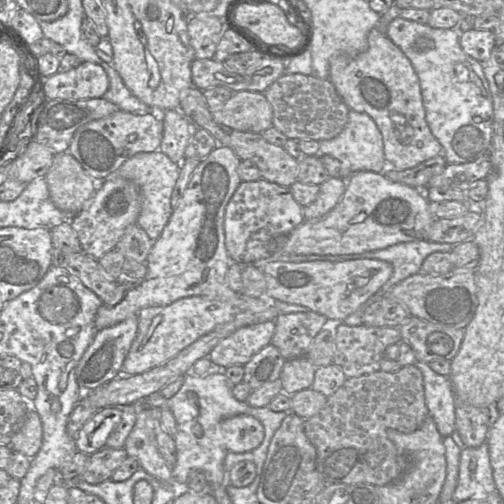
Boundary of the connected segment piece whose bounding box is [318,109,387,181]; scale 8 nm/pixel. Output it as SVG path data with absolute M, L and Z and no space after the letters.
M350 109L348 121L342 132L330 140L318 142L320 145L318 155L327 155L337 159L345 170L344 180L346 181L351 174L359 171L383 173L387 168L382 134L375 121L365 113Z

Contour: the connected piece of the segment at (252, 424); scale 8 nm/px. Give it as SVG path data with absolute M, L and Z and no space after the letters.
M242 414L224 419L221 424L228 452L245 453L257 448L264 439L262 423L251 415Z

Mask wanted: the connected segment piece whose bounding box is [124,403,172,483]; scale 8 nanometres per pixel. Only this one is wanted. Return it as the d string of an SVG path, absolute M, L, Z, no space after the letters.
M141 403L133 404L138 404L137 418L132 431L125 441L124 449L126 450L128 456L135 457L138 460L140 467L148 474L161 482L172 483L172 468L167 465L158 451L152 418L148 414L148 409Z

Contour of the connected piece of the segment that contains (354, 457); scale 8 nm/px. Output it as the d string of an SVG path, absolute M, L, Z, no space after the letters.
M410 365L395 373L380 370L347 378L319 413L304 420L303 429L315 447L316 469L325 487L357 483L382 486L400 478L408 467L405 455L387 437L387 429L411 433L428 416L423 375L417 366Z

